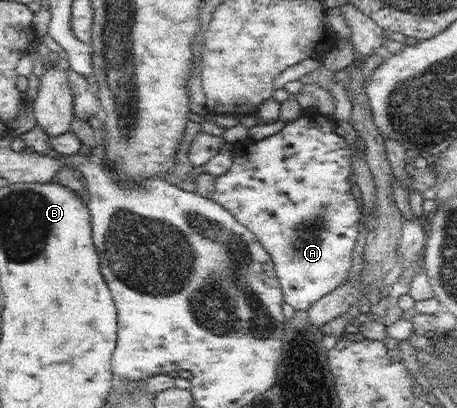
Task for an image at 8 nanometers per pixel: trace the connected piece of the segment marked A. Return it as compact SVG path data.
M309 112L302 114L295 121L288 121L283 129L276 134L265 137L259 141L253 142L249 146L245 146L241 152L235 152L235 160L233 166L215 177L215 190L211 192L211 199L219 202L225 207L234 218L243 224L253 236L261 243L261 246L270 254L271 260L274 262L275 274L281 285L281 290L284 296L284 302L291 304L296 310L306 311L311 306L311 303L323 298L325 294L333 292L337 286L341 286L347 281L349 270L352 266L352 254L357 242L358 224L360 223L361 214L359 211L359 202L353 192L349 177L352 173L352 156L353 152L350 146L345 142L345 139L335 132L335 120L331 116L324 115L321 112Z

